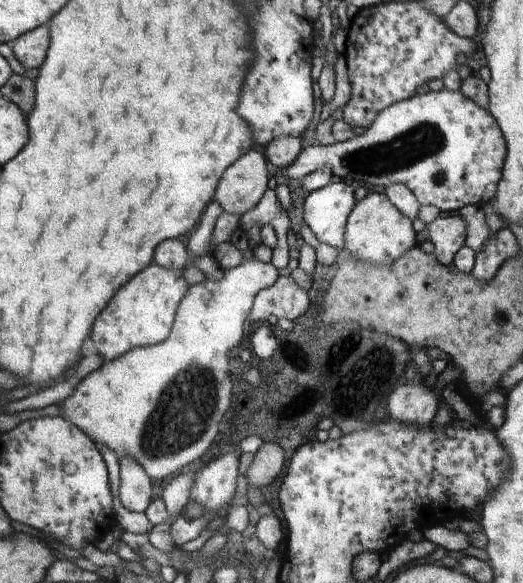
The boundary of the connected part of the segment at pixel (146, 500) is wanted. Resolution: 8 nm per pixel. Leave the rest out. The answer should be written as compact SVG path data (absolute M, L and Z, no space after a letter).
M124 455L118 460L120 471L119 499L129 511L146 511L152 502L152 483L135 458Z

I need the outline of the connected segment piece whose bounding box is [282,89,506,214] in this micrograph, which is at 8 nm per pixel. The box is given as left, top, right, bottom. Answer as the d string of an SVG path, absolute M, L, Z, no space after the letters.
M442 90L398 101L380 111L363 136L354 136L335 144L302 147L300 154L282 170L292 180L303 180L306 175L320 167L328 167L332 174L343 180L362 184L370 189L383 189L391 184L407 186L421 205L433 204L443 214L466 205L483 206L495 196L502 178L502 164L506 156L506 140L488 110L480 108L473 100L459 92Z

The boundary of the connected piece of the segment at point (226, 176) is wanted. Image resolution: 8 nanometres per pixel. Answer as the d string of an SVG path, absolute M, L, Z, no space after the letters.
M250 149L231 164L216 185L213 201L230 214L246 215L262 198L268 188L268 171L262 152Z

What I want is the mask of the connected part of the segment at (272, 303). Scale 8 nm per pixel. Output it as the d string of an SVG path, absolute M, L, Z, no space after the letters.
M279 274L276 282L267 289L262 289L254 297L252 308L247 316L246 331L251 334L252 322L267 320L268 316L296 320L304 312L312 312L308 293L300 288L290 275Z

